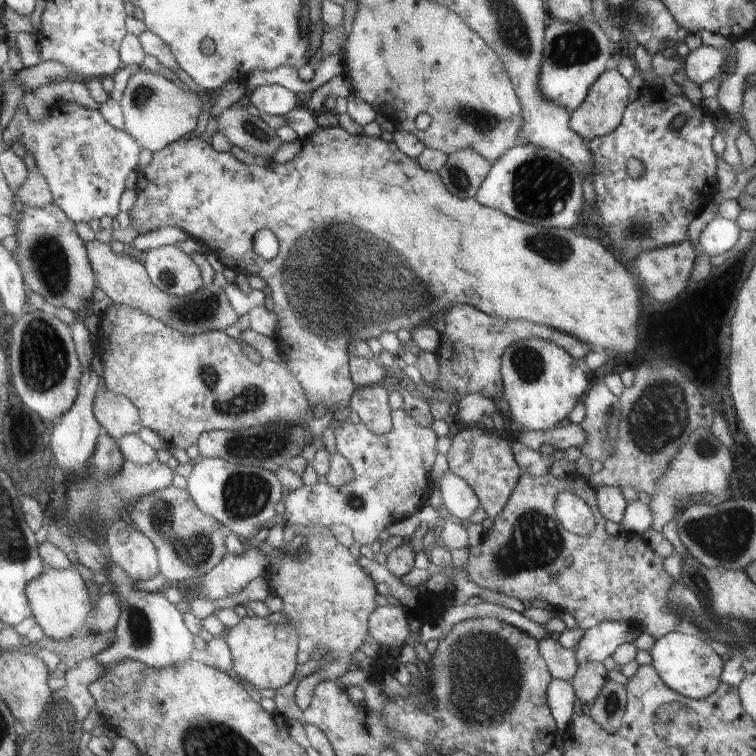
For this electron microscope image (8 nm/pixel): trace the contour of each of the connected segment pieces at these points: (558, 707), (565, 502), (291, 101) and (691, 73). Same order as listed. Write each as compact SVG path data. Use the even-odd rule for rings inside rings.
M556 678L556 682L550 682L547 688L547 703L551 713L555 715L560 732L567 734L568 728L573 719L574 702L576 693L567 680Z
M570 491L558 493L555 513L559 522L572 534L587 537L595 529L595 516L588 503Z
M262 85L249 91L246 102L254 104L260 113L282 116L297 106L297 96L279 85Z
M701 45L697 49L690 51L683 60L683 68L688 79L696 84L704 84L720 74L720 68L726 60L728 51Z

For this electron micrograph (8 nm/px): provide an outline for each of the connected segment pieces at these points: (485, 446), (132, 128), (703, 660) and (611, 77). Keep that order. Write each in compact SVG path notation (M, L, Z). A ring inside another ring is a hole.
M480 426L466 427L461 431L454 430L446 455L449 469L470 485L487 516L496 518L502 512L523 474L522 469L514 460L510 444L498 437L494 431L490 432Z
M140 68L129 78L123 98L119 102L125 120L125 131L152 153L192 135L194 128L198 128L198 114L202 114L200 101L204 101L202 98L198 100L194 93L194 90L192 94L182 90L174 81L170 82L162 77L160 72Z
M674 631L655 640L652 650L651 665L658 671L664 684L675 690L677 694L694 700L709 698L719 688L722 670L722 658L698 636Z
M606 71L599 80L591 86L586 100L571 115L571 128L579 134L584 142L596 137L606 137L615 131L623 122L622 114L626 112L628 104L628 82L620 76L620 72Z

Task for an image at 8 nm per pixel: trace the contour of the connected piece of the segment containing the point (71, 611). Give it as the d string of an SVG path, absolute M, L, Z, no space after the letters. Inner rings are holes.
M52 568L38 581L31 582L27 591L35 610L35 618L42 626L46 636L57 641L67 641L85 632L86 618L90 612L88 584L77 570Z

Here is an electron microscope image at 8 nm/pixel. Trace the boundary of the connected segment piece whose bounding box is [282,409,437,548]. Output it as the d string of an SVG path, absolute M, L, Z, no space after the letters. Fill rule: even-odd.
M404 409L391 411L392 428L383 435L374 434L364 423L351 424L349 420L340 422L334 430L336 450L339 455L346 457L354 469L354 480L343 487L333 487L320 479L314 485L304 485L298 490L291 491L285 499L283 520L285 525L304 525L305 527L326 528L335 524L345 524L351 528L355 546L364 544L378 546L378 533L392 523L412 516L426 506L433 484L430 484L430 468L436 456L436 433L428 426L420 426Z

